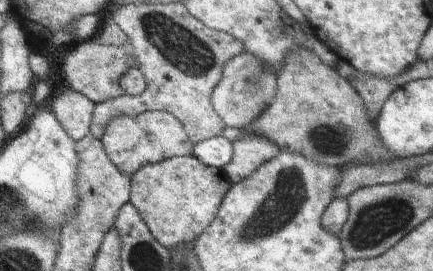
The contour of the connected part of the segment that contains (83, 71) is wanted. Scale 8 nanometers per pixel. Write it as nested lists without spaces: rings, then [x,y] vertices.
[[[89,39],[75,43],[73,50],[65,54],[61,62],[68,86],[92,100],[95,104],[124,94],[119,77],[133,66],[137,66],[133,47],[129,42],[122,45],[103,45],[97,39]]]

